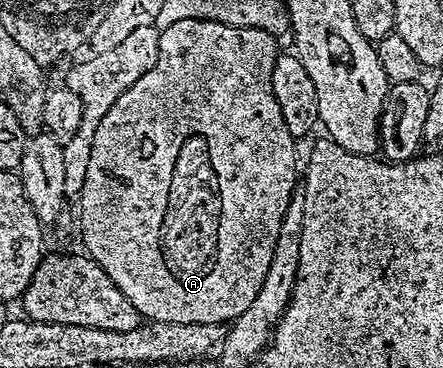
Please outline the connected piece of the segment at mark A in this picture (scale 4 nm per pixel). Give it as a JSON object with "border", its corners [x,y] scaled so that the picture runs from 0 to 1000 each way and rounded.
{"border":[[[409,57],[402,68],[391,68],[386,79],[363,82],[359,106],[359,160],[339,198],[330,198],[321,212],[309,215],[293,236],[282,239],[271,258],[246,285],[244,302],[214,326],[214,353],[208,356],[208,389],[201,405],[199,465],[192,467],[190,497],[183,500],[181,519],[172,538],[176,560],[167,568],[167,590],[176,598],[176,633],[185,641],[185,677],[196,709],[219,742],[239,755],[239,766],[257,783],[262,804],[275,815],[284,832],[284,848],[293,853],[305,875],[318,880],[366,883],[370,889],[517,889],[533,878],[533,867],[549,856],[560,834],[569,834],[578,802],[589,791],[596,758],[603,755],[605,726],[612,723],[614,693],[625,660],[625,633],[632,628],[632,595],[641,573],[646,549],[646,522],[655,505],[655,451],[659,429],[659,397],[648,383],[641,356],[632,356],[632,334],[623,323],[623,307],[609,277],[605,258],[605,193],[614,163],[609,144],[612,114],[598,101],[582,101],[576,90],[542,90],[533,79],[499,79],[485,68],[454,68],[447,57]]]}

